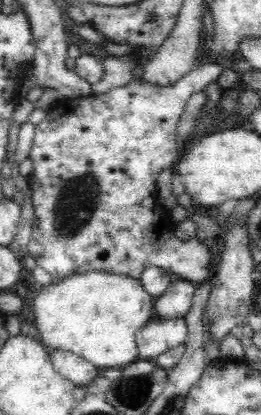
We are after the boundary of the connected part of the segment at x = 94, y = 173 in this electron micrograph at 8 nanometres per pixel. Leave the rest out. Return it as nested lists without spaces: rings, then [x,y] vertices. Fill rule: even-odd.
[[[202,62],[202,64],[182,76],[176,84],[172,86],[157,86],[142,82],[141,78],[133,78],[126,86],[112,88],[103,94],[91,94],[88,97],[77,98],[77,100],[63,101],[61,104],[56,102],[47,112],[46,117],[34,129],[34,145],[30,152],[34,172],[28,177],[28,186],[32,191],[32,205],[34,205],[34,219],[31,227],[31,237],[27,244],[27,252],[36,260],[37,266],[44,268],[55,281],[70,277],[74,274],[84,274],[90,270],[109,272],[110,274],[121,274],[128,278],[140,278],[144,269],[148,266],[157,266],[170,273],[180,274],[184,279],[194,282],[196,285],[207,280],[209,275],[208,265],[211,259],[211,252],[205,244],[198,240],[197,236],[189,240],[178,239],[174,232],[171,214],[159,201],[156,181],[157,176],[168,167],[174,167],[174,163],[180,156],[181,149],[177,148],[176,125],[180,121],[185,111],[187,100],[193,94],[206,90],[211,82],[215,82],[222,74],[224,64],[219,62]]]

